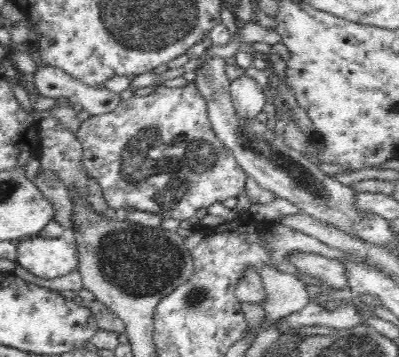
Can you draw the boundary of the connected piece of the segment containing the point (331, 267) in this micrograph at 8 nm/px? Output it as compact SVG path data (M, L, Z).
M308 252L291 253L287 259L307 279L325 283L335 290L344 290L350 287L346 266L337 259L328 259Z

